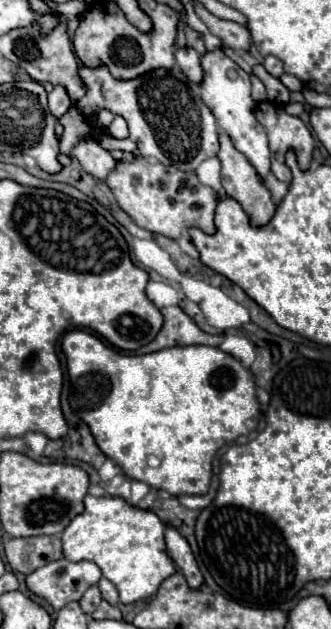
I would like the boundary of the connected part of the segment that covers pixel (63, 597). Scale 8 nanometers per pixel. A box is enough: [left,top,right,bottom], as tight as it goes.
[26,558,102,610]

